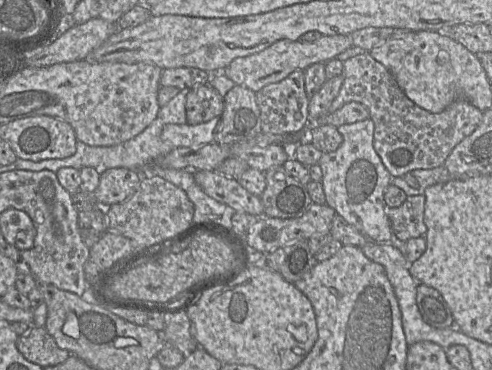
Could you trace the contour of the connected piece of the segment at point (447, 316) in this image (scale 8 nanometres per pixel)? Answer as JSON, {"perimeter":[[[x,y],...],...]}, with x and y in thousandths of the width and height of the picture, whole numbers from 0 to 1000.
{"perimeter":[[[850,765],[846,814],[860,865],[888,889],[917,886],[923,859],[890,784]]]}

